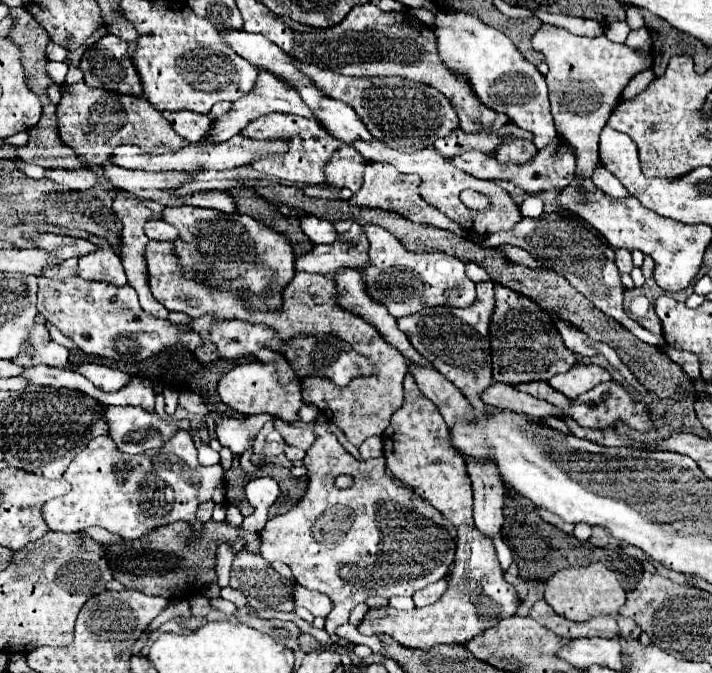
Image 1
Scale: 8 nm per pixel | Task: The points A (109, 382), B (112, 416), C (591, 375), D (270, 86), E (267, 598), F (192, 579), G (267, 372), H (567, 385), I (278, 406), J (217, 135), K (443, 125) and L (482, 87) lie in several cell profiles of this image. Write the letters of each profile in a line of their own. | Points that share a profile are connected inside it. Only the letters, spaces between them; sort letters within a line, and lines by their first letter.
A
B
C H
D J
E
F
G I
K
L

